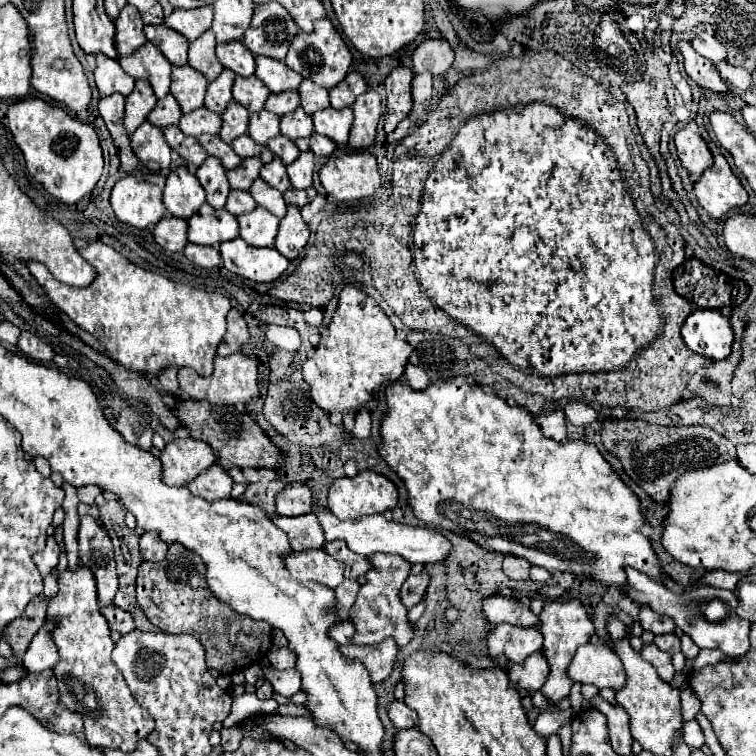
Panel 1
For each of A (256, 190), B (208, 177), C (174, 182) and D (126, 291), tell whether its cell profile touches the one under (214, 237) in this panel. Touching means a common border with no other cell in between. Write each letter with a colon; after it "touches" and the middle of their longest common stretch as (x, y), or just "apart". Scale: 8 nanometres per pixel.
A: apart
B: touches (213, 206)
C: touches (196, 210)
D: apart

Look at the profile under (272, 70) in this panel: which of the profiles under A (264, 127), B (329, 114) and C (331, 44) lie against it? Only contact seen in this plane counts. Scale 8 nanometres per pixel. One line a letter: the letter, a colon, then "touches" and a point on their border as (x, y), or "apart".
A: apart
B: apart
C: touches (292, 69)

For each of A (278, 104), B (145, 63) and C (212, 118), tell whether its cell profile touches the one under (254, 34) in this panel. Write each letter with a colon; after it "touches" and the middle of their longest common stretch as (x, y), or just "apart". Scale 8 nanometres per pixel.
A: apart
B: apart
C: apart

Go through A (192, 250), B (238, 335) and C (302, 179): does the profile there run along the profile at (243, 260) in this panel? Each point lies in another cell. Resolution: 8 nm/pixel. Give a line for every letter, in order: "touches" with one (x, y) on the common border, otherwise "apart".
A: touches (221, 255)
B: apart
C: apart

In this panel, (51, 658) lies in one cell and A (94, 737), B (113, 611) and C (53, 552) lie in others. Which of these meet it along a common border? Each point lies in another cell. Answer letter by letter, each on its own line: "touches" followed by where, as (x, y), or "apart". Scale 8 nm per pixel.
A: touches (54, 642)
B: apart
C: apart

